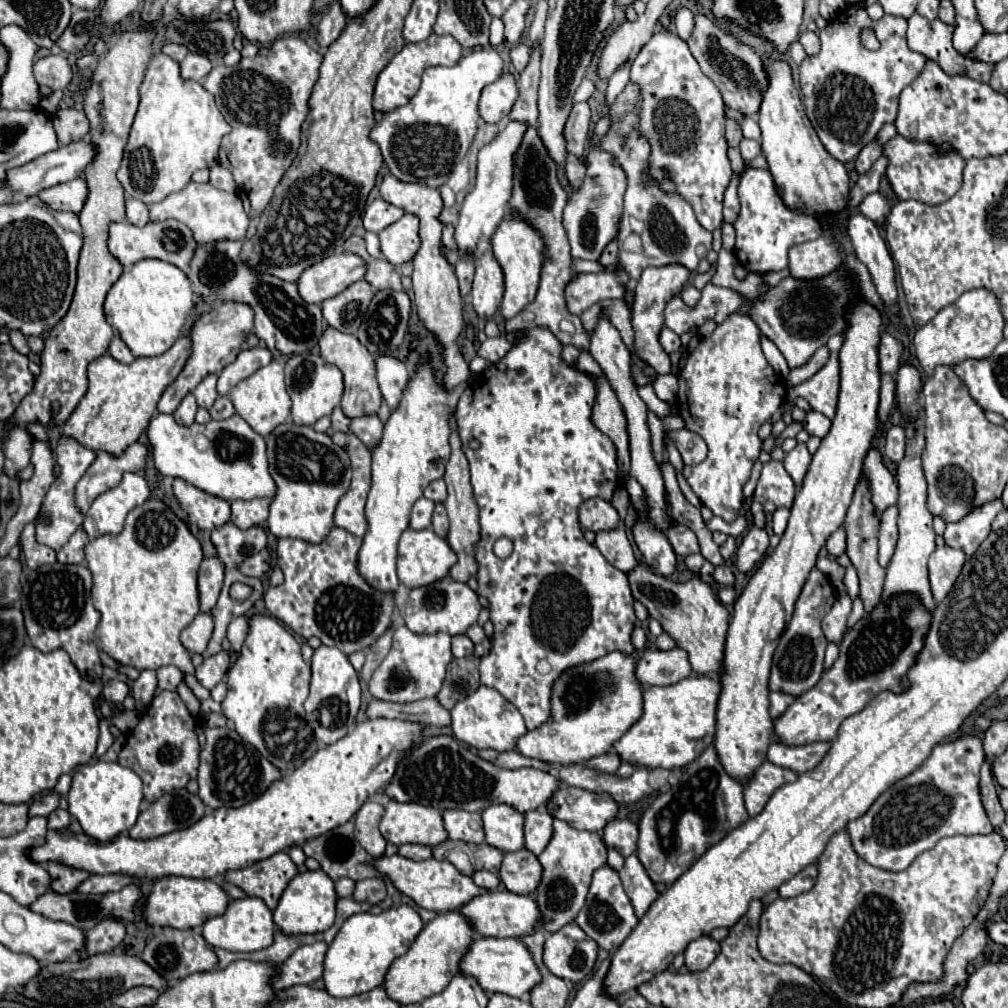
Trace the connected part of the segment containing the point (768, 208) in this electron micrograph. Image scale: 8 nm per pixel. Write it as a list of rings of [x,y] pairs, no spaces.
[[[746,169],[740,177],[738,185],[738,197],[742,203],[742,209],[734,221],[736,229],[736,247],[734,255],[740,261],[740,265],[754,273],[768,273],[768,271],[780,271],[788,267],[788,249],[796,243],[804,243],[810,239],[818,239],[828,231],[828,223],[822,217],[810,217],[802,215],[798,211],[790,211],[782,199],[776,193],[774,181],[770,171],[762,169]]]

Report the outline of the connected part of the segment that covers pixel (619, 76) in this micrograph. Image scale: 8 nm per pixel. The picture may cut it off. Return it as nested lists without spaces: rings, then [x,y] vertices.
[[[628,59],[626,63],[622,63],[616,71],[614,71],[614,75],[610,77],[610,81],[608,81],[608,89],[606,89],[606,105],[610,105],[614,99],[616,99],[616,95],[626,87],[626,83],[630,81],[630,67],[632,67],[632,59]]]

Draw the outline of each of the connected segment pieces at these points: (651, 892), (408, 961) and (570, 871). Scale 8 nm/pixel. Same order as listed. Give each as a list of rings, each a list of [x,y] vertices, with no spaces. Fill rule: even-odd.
[[[630,855],[626,859],[626,863],[620,871],[620,879],[622,879],[624,891],[636,911],[636,917],[642,919],[642,915],[650,909],[650,905],[658,897],[658,891],[636,855]]]
[[[458,911],[440,913],[438,917],[434,917],[430,923],[422,927],[410,949],[390,965],[384,977],[386,995],[400,1005],[410,1005],[410,1003],[418,1005],[426,997],[444,991],[450,979],[460,971],[458,961],[466,953],[466,947],[472,943],[472,935],[474,931],[470,923]]]
[[[554,819],[552,841],[548,843],[546,851],[542,851],[538,861],[542,865],[542,881],[534,891],[534,901],[540,909],[540,923],[544,931],[554,933],[560,927],[572,923],[584,907],[594,871],[606,865],[606,847],[598,833],[578,831],[568,823]]]

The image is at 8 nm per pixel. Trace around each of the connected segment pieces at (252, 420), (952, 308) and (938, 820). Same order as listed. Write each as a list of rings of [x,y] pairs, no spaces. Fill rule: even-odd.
[[[278,361],[268,363],[248,379],[240,381],[230,391],[228,397],[234,403],[236,413],[242,419],[246,419],[246,423],[250,423],[250,427],[254,427],[254,431],[258,431],[262,437],[266,437],[276,425],[290,419],[290,395],[286,393],[286,385],[284,385],[284,367]]]
[[[990,289],[966,291],[958,305],[952,303],[944,307],[930,323],[920,327],[914,335],[916,357],[926,375],[932,375],[938,365],[954,365],[962,359],[986,359],[992,355],[994,347],[1004,339],[1002,329],[1006,321],[1000,311],[1000,301]]]
[[[960,735],[954,741],[938,743],[916,771],[884,791],[864,817],[848,823],[846,831],[854,851],[874,867],[902,871],[942,837],[990,833],[994,827],[988,821],[978,791],[982,763],[984,745],[978,735]]]

